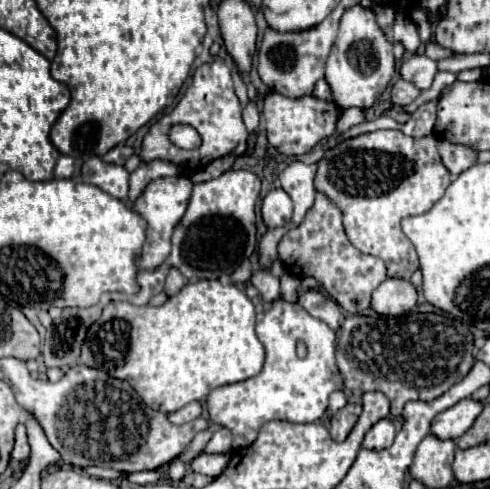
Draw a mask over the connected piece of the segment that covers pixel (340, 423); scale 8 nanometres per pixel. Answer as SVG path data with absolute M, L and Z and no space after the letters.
M346 404L342 410L338 410L330 420L330 436L336 442L342 442L354 428L360 412L362 412L360 404Z

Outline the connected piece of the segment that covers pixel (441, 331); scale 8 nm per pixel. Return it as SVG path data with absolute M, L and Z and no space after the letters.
M404 314L404 316L350 316L344 320L344 324L340 326L338 330L338 342L336 342L336 364L338 364L338 370L340 374L344 376L344 388L350 390L354 396L362 396L364 392L368 390L376 390L376 392L382 392L390 404L392 404L392 416L400 416L402 414L402 408L406 402L410 400L434 400L438 396L442 396L450 386L458 384L472 368L474 364L474 356L472 356L472 350L474 350L474 340L472 340L472 332L468 330L468 326L464 326L462 322L450 318L450 316L444 316L444 314Z

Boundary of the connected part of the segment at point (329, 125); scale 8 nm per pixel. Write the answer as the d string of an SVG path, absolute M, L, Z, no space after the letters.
M268 92L264 98L264 118L266 118L266 132L268 140L274 148L278 148L282 154L296 154L302 156L310 152L320 140L330 138L336 132L336 122L342 116L342 108L330 100L320 100L314 96L302 96L302 98L288 98L280 96L276 92Z

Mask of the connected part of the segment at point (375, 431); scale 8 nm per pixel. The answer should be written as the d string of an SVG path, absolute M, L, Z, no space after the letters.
M384 418L384 420L376 422L366 432L364 442L362 442L362 448L368 448L368 450L384 450L384 448L390 448L392 442L394 442L394 436L396 436L396 430L394 430L392 420Z

